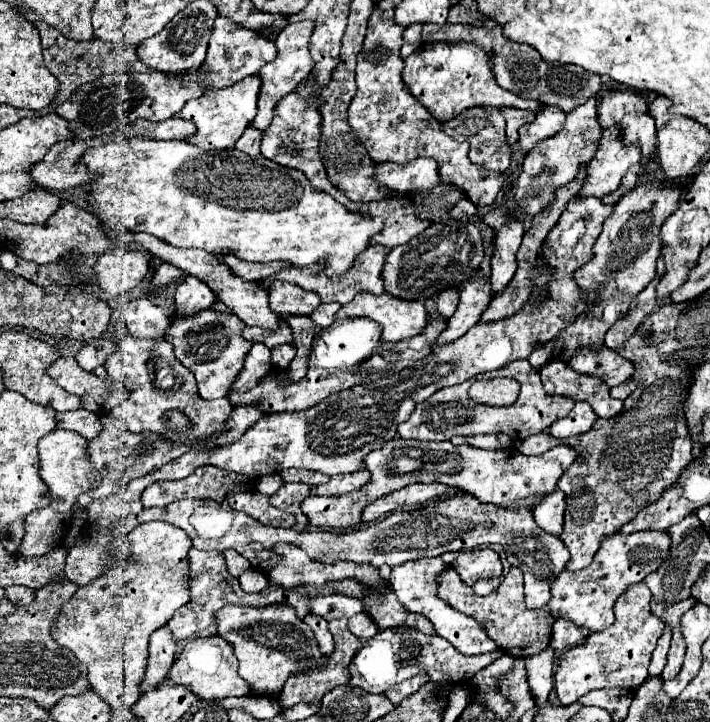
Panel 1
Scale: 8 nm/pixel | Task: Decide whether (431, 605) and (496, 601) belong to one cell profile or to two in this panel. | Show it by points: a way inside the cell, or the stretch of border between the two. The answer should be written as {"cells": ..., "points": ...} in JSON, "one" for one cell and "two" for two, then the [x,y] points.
{"cells":"two","points":[[448,566],[436,579],[436,593],[438,597],[447,602],[451,608],[479,621],[479,624],[484,626],[489,638],[495,641],[498,649]]}

